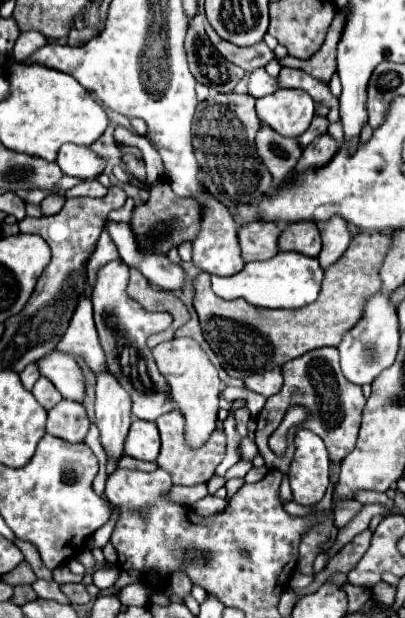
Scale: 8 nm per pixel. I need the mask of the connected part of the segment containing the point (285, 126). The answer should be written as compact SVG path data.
M276 90L256 100L256 112L258 118L280 136L298 138L312 122L314 100L308 92Z

